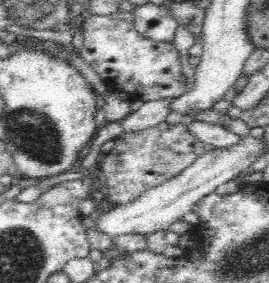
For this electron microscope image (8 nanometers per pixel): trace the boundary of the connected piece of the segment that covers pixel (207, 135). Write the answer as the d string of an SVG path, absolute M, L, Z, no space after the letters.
M184 116L183 123L189 128L189 132L195 135L202 143L207 143L212 150L229 149L241 143L242 138L221 125L213 125L205 122L192 121L189 117Z

